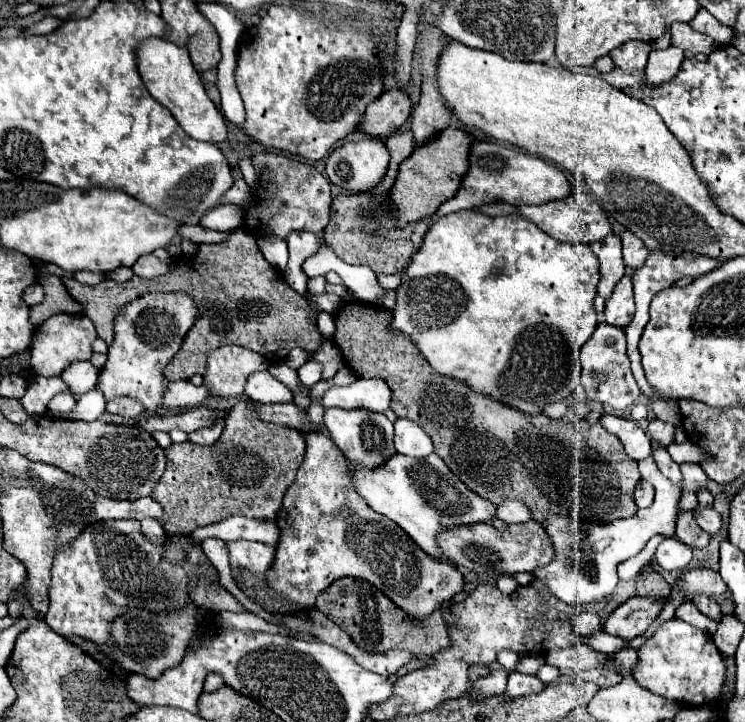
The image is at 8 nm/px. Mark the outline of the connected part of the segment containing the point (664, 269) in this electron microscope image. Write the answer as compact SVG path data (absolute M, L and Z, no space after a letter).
M652 255L646 259L646 267L642 267L642 271L634 271L632 273L632 281L634 281L634 295L636 295L636 313L632 317L632 321L624 327L624 333L626 333L627 341L627 355L630 363L632 363L632 373L636 377L636 383L640 387L640 391L650 399L650 397L656 397L656 389L646 381L646 375L644 375L644 369L642 369L642 363L640 363L640 351L638 351L638 339L642 335L642 329L646 327L646 323L649 321L649 308L650 301L654 299L654 295L658 295L660 291L672 287L680 277L686 277L686 275L702 275L702 273L708 273L712 269L716 269L718 265L722 265L720 259L710 259L710 257L698 257L698 255L682 255L682 257L670 257L670 255Z

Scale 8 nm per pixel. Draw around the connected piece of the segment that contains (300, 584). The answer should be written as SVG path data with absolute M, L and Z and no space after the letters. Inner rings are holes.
M324 433L306 435L306 457L300 465L294 483L284 495L284 505L276 515L280 527L280 541L276 545L276 559L268 571L268 591L278 591L282 597L300 603L304 607L314 607L316 595L324 591L330 583L342 577L358 577L374 587L378 587L396 607L400 607L406 617L414 623L428 619L442 603L452 601L454 595L464 591L462 573L450 563L438 563L426 553L390 519L378 515L370 505L358 495L352 473L346 467L346 457L334 441Z

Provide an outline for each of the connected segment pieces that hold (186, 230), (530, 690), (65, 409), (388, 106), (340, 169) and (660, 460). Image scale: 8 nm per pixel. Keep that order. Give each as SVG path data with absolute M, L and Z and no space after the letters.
M182 225L182 231L178 231L182 239L188 239L196 245L202 245L202 243L218 243L222 239L226 239L226 233L216 233L216 231L208 231L204 229L202 225Z
M510 673L508 675L508 687L506 687L506 697L516 699L522 695L534 695L544 689L544 683L536 675L524 675L524 673Z
M60 393L60 395L54 395L54 397L50 399L46 411L48 411L50 415L54 415L54 417L64 417L64 419L68 419L70 413L72 413L72 409L74 409L74 405L76 405L76 401L74 401L74 397L72 397L70 393Z
M402 89L384 91L364 113L360 131L378 137L390 137L396 133L412 113L410 95Z
M364 139L334 149L328 157L328 179L346 191L368 191L382 181L390 155L382 141Z
M654 449L654 451L652 451L652 459L656 461L656 465L658 465L658 469L662 471L664 477L668 477L668 479L674 481L674 483L682 483L680 467L678 467L678 463L672 461L672 457L668 455L666 449Z

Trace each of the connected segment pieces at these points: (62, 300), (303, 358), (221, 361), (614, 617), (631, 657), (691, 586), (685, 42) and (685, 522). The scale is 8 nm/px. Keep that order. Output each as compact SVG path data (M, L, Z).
M42 275L38 279L38 283L44 287L44 301L30 307L30 321L32 325L40 325L42 321L46 321L48 317L56 315L56 313L80 313L78 303L74 303L74 299L70 299L70 295L66 295L66 289L62 287L60 277L56 275Z
M294 347L290 351L289 356L286 364L294 370L298 370L308 360L307 353L300 347Z
M226 345L208 353L204 387L210 395L236 399L244 393L246 375L266 369L266 359L246 347Z
M672 593L668 597L658 597L658 599L640 597L640 595L630 597L626 603L622 603L618 609L614 609L608 615L602 629L614 637L632 641L652 625L652 621L658 617L658 613L664 609L664 605L670 599Z
M622 649L618 655L616 655L616 661L620 665L624 665L626 669L630 669L634 663L636 663L636 651L634 649Z
M712 569L682 571L674 585L684 593L684 601L692 601L694 595L698 595L698 593L712 597L712 595L720 595L720 593L728 591L724 581L720 579L720 573L716 573Z
M674 23L674 27L672 27L672 45L680 47L682 51L706 55L718 47L714 43L714 39L694 31L688 23Z
M682 513L676 521L676 539L682 541L684 545L688 547L694 547L694 549L702 549L708 545L710 541L710 535L704 533L696 523L694 523L694 517L692 513Z

